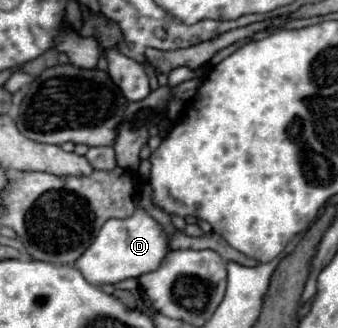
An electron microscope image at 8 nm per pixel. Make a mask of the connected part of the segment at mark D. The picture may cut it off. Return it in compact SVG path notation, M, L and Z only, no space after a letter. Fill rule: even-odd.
M137 209L135 215L127 219L109 219L101 227L97 239L87 247L81 259L77 259L75 267L85 275L89 283L97 287L115 285L119 281L155 271L161 259L167 255L167 251L169 251L169 237L165 235L163 227L143 209Z

